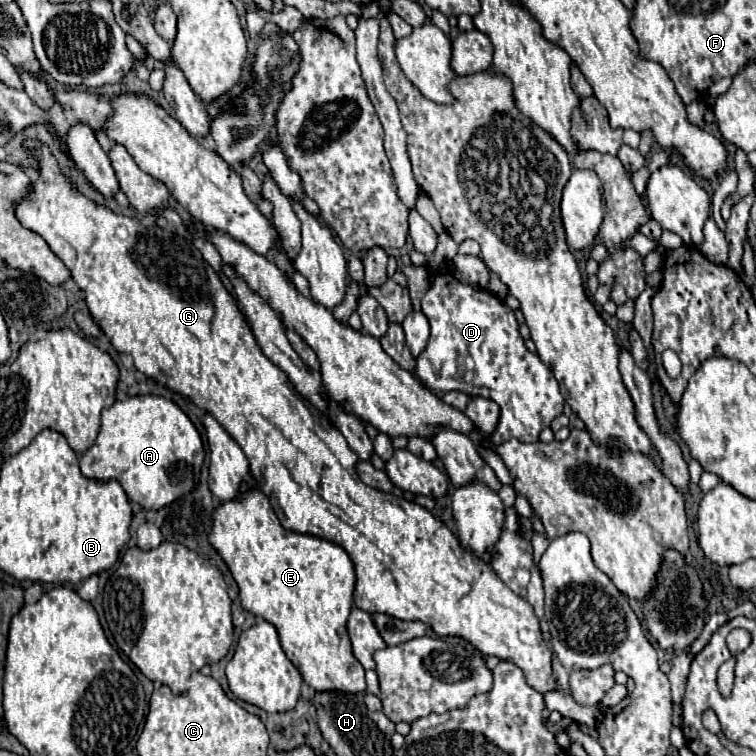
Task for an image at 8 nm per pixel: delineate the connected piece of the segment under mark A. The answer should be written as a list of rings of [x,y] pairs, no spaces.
[[[136,395],[124,401],[116,401],[112,407],[102,411],[100,433],[96,443],[80,457],[80,471],[84,477],[96,481],[116,479],[130,501],[142,505],[144,509],[162,509],[196,487],[204,455],[206,453],[200,433],[178,405],[158,395]]]

